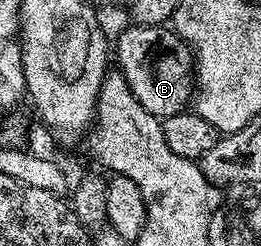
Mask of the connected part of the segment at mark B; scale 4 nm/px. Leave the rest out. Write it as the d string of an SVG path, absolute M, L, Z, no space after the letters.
M153 26L125 28L115 40L115 68L127 78L131 94L139 98L143 110L151 110L158 118L174 116L190 107L195 91L195 65L188 44L181 43L176 34L157 36Z

